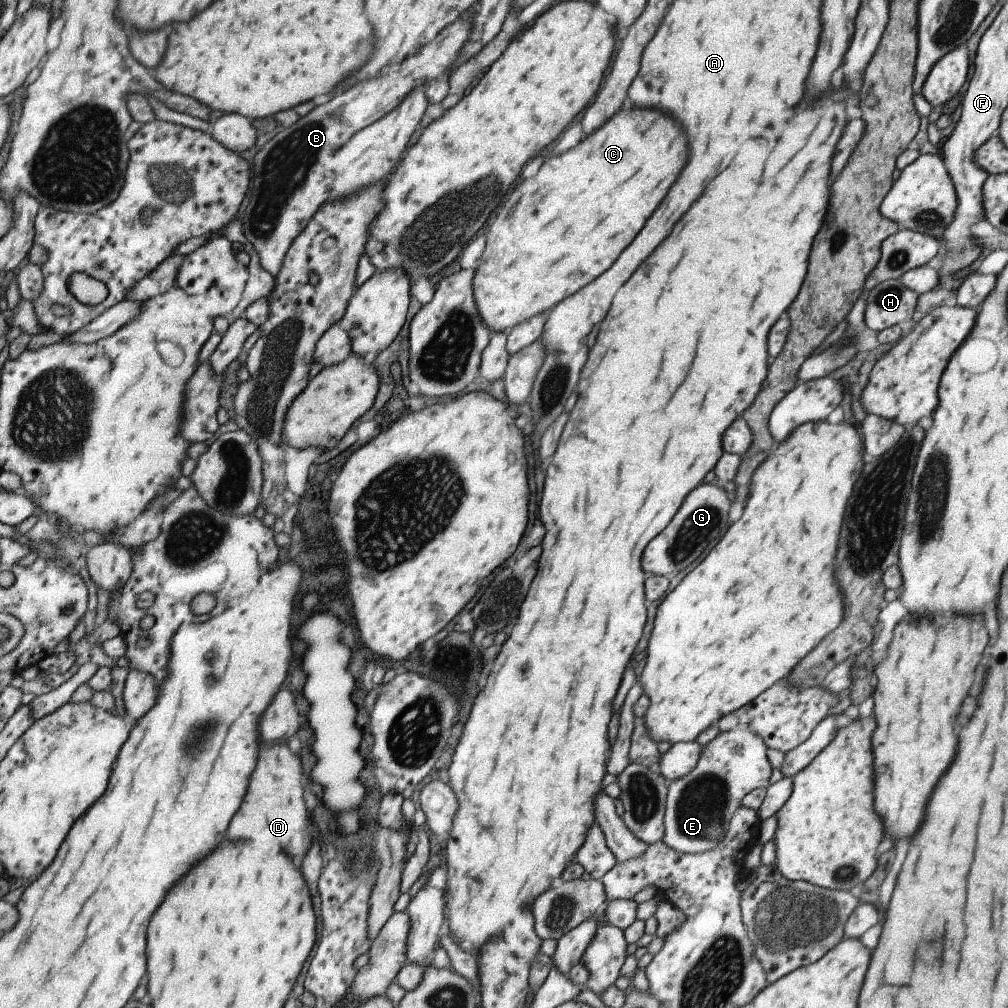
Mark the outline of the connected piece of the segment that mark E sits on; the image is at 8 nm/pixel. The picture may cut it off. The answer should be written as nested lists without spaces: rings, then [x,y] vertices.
[[[731,729],[719,732],[700,750],[695,768],[677,780],[667,782],[666,805],[662,818],[664,833],[661,840],[680,853],[700,853],[713,848],[727,832],[731,815],[741,806],[742,798],[753,789],[768,787],[771,766],[766,757],[766,744],[753,731]]]

